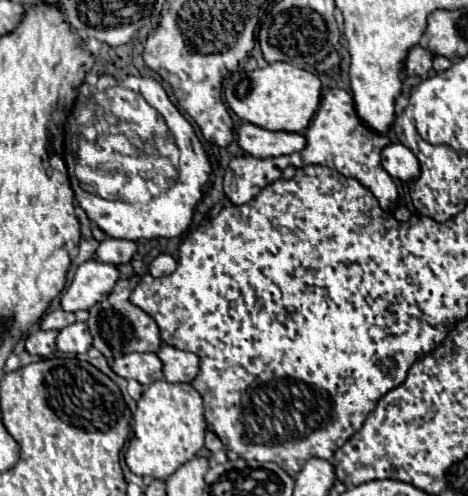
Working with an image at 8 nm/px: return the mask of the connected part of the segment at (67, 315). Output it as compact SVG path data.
M54 310L54 312L50 312L50 314L46 314L46 316L42 318L40 328L42 328L42 330L62 330L62 328L66 328L68 324L74 324L74 322L76 322L74 312Z

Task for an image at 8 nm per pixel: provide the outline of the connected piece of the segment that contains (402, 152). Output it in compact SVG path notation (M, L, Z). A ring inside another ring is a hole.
M390 144L382 150L382 166L392 178L404 182L416 180L420 176L418 158L404 144Z

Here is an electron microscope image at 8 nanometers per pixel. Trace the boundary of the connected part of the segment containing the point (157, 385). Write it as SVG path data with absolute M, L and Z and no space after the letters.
M158 380L150 384L138 400L132 440L124 454L126 464L138 476L154 476L158 480L166 480L182 464L196 456L196 452L204 446L204 434L206 420L202 396L192 388L192 384L170 384L166 380Z

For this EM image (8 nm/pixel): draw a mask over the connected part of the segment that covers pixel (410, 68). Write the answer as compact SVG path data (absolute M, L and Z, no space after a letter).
M416 46L410 50L406 58L406 72L412 76L426 76L432 70L432 58L422 50L422 46Z

